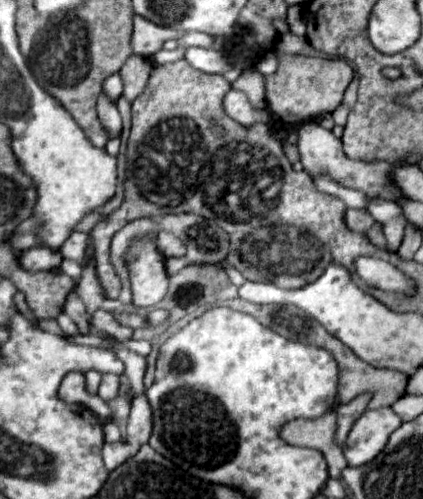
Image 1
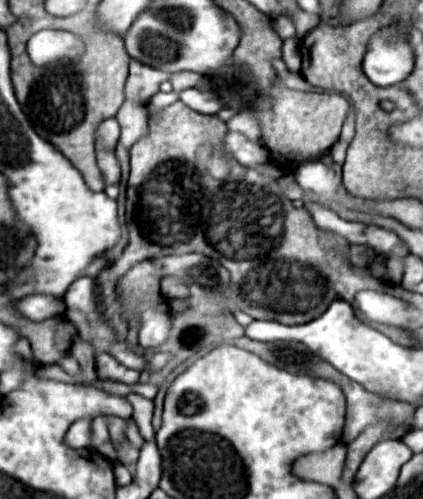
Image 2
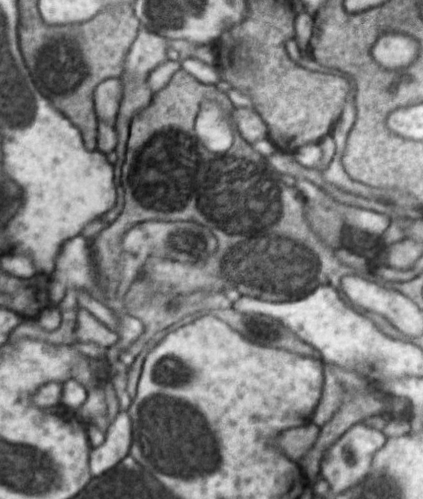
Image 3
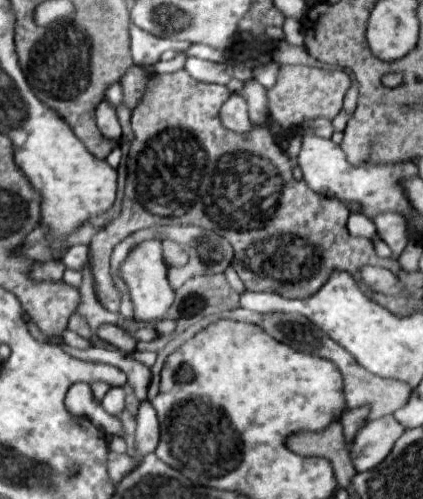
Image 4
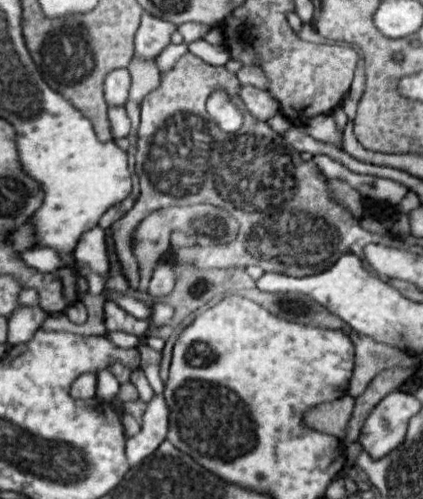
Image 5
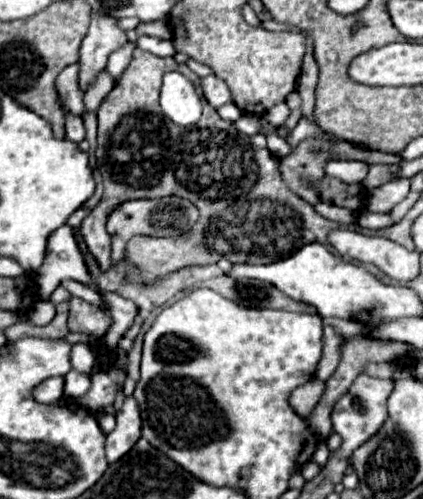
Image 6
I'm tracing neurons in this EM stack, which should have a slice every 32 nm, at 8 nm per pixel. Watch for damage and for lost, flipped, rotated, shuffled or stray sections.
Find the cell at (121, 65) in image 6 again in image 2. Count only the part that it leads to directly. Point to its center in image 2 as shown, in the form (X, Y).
(157, 104)

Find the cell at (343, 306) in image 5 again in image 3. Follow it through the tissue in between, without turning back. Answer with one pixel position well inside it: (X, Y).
(345, 337)

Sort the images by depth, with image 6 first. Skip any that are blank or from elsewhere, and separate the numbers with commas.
6, 3, 5, 2, 1, 4

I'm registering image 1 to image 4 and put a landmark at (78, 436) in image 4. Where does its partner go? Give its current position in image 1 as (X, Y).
(73, 423)

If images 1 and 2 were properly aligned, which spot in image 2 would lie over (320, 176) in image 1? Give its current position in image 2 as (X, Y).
(320, 212)

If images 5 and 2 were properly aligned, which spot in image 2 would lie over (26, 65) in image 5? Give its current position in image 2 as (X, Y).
(14, 116)

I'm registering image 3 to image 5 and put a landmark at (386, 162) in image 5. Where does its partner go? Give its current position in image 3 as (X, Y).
(371, 195)

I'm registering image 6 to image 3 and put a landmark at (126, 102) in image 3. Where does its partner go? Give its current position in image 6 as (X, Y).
(89, 88)

